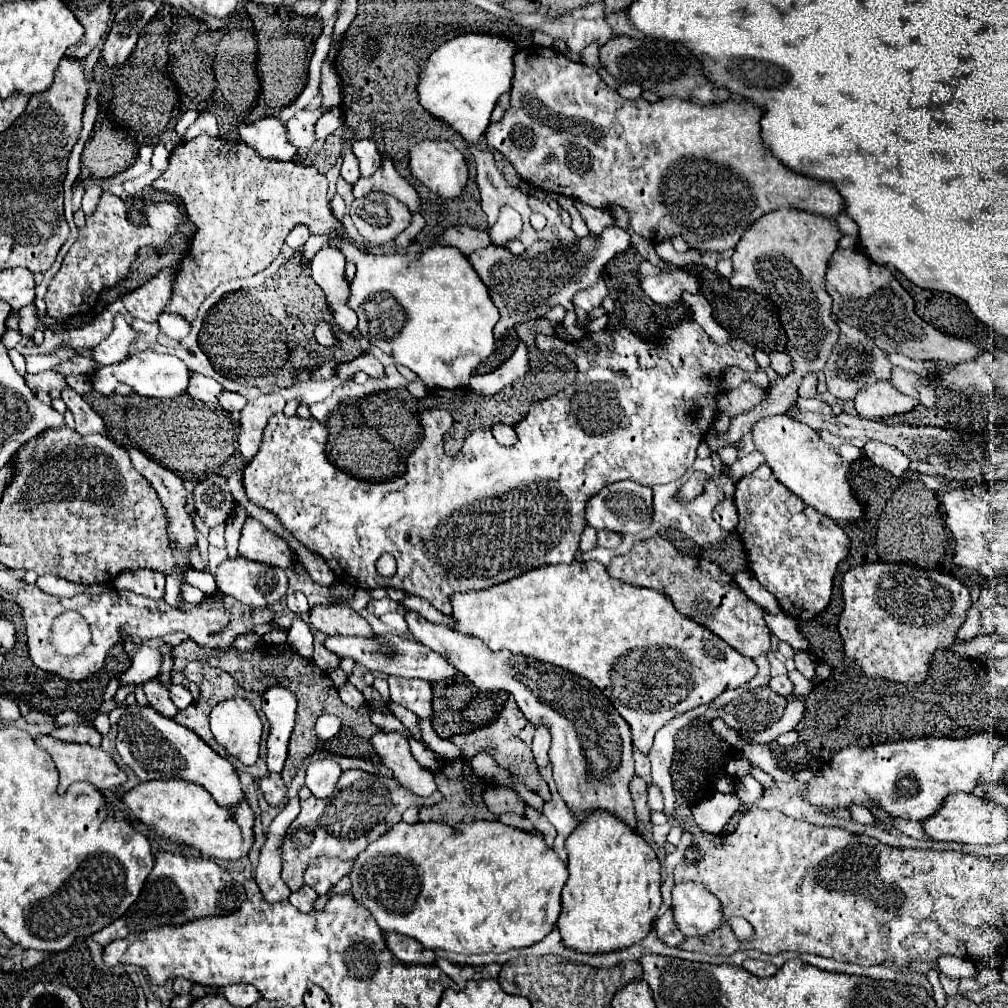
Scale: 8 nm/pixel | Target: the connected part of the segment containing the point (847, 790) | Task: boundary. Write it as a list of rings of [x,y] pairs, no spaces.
[[[975,733],[961,739],[951,737],[923,737],[923,739],[907,739],[907,741],[893,741],[893,743],[879,743],[871,745],[867,749],[859,747],[847,747],[839,751],[827,765],[823,765],[821,777],[815,777],[809,781],[807,797],[813,805],[825,805],[825,807],[845,807],[851,805],[865,805],[871,807],[871,799],[877,801],[889,815],[921,821],[929,817],[929,813],[935,813],[939,809],[939,803],[943,803],[943,797],[949,793],[971,793],[971,789],[977,785],[983,765],[989,765],[993,755],[1007,745],[1007,739],[993,733]]]

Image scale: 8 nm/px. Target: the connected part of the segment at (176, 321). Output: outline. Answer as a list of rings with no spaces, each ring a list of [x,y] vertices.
[[[161,313],[157,323],[159,323],[161,333],[165,333],[167,337],[177,339],[177,341],[183,341],[191,331],[191,323],[177,313]]]

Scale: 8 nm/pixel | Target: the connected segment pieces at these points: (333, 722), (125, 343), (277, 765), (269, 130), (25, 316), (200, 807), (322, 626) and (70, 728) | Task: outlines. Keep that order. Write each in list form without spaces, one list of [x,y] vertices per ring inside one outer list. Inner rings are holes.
[[[323,715],[323,717],[319,717],[317,723],[315,723],[315,733],[317,733],[317,737],[323,739],[323,741],[335,737],[339,729],[341,729],[339,719],[337,719],[337,717],[331,717],[331,715]]]
[[[117,315],[113,333],[93,349],[93,359],[101,365],[119,363],[119,361],[127,359],[129,347],[137,337],[139,337],[139,333],[121,315]]]
[[[271,687],[263,693],[263,713],[271,725],[267,739],[267,767],[281,773],[287,759],[287,743],[295,725],[295,695],[289,689]]]
[[[265,117],[251,125],[239,123],[239,135],[241,141],[251,145],[263,159],[291,161],[297,153],[297,147],[285,137],[285,123],[277,117]]]
[[[27,305],[23,309],[19,309],[17,313],[19,317],[19,329],[23,335],[33,335],[33,331],[37,329],[37,321],[35,321],[35,307]]]
[[[181,779],[151,780],[139,783],[135,789],[123,795],[123,803],[133,815],[173,845],[185,845],[197,849],[205,857],[215,859],[241,859],[253,847],[253,821],[255,813],[249,803],[243,803],[243,813],[231,813],[221,809],[215,799],[195,783]]]
[[[329,605],[311,609],[311,625],[327,635],[343,637],[375,637],[371,625],[353,609],[345,605]]]
[[[65,725],[65,727],[59,727],[55,731],[51,731],[51,735],[55,739],[61,739],[61,741],[69,741],[69,743],[87,743],[87,745],[93,745],[93,747],[99,747],[101,741],[103,741],[103,735],[91,727],[91,725]]]

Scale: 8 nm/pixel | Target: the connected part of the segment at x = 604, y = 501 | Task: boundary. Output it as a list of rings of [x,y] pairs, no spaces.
[[[619,481],[603,487],[597,495],[587,501],[587,523],[597,531],[615,531],[619,535],[637,535],[647,529],[653,521],[651,513],[651,487],[639,485],[635,481]]]

